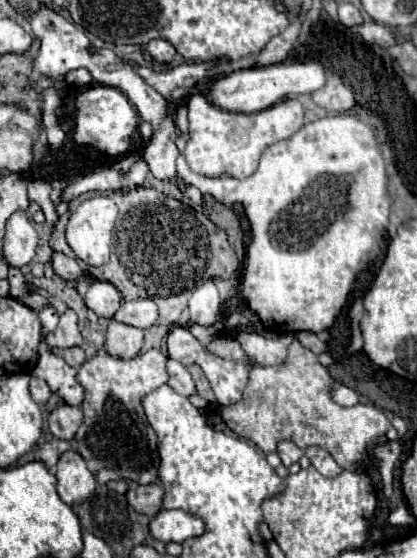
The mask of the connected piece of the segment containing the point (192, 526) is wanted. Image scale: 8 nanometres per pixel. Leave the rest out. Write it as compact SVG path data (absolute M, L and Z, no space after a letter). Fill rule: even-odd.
M160 510L150 520L150 536L162 542L184 542L186 538L200 536L204 522L184 510Z

